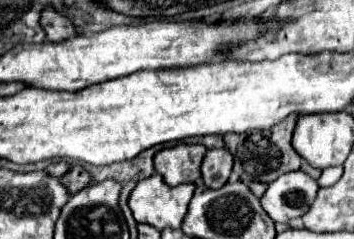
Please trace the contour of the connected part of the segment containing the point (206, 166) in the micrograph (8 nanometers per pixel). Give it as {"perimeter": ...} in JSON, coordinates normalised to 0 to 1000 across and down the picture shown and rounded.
{"perimeter":[[[638,619],[588,628],[571,678],[571,762],[588,787],[627,787],[655,720],[655,653]]]}

